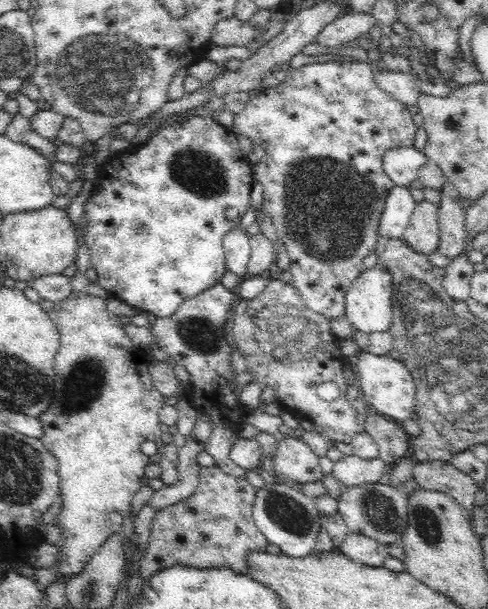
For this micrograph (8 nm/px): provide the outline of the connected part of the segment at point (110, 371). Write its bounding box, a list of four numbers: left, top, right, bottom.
[39,292,166,578]

